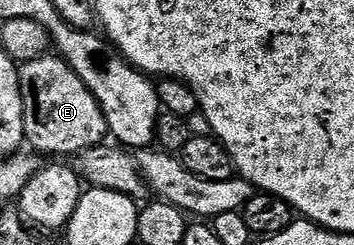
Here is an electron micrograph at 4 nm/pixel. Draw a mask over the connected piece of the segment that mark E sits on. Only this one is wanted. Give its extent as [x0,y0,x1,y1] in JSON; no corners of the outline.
[19,54,108,158]

